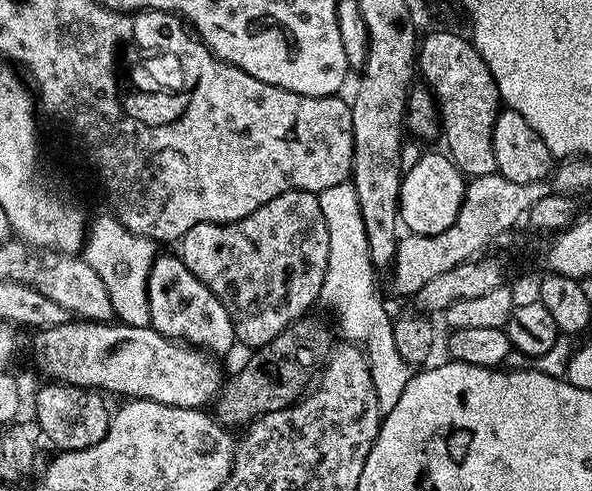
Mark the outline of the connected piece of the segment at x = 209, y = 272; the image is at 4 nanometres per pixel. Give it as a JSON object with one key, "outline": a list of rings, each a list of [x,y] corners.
{"outline":[[[291,190],[290,192],[282,192],[282,196],[274,196],[274,200],[262,204],[262,208],[250,212],[250,216],[246,216],[237,222],[194,224],[194,228],[190,228],[190,232],[186,232],[179,238],[179,246],[178,257],[184,261],[186,268],[190,268],[190,272],[194,272],[194,276],[198,276],[198,280],[202,280],[202,284],[206,284],[206,288],[210,288],[210,292],[214,292],[214,296],[218,296],[218,300],[226,308],[236,333],[237,343],[241,347],[244,345],[248,346],[247,348],[255,348],[270,344],[270,340],[274,340],[274,336],[278,336],[278,332],[285,330],[292,322],[300,321],[301,318],[311,311],[308,309],[312,305],[315,307],[319,303],[322,280],[326,280],[326,272],[328,271],[330,232],[326,228],[326,216],[322,216],[319,197],[308,190]]]}

